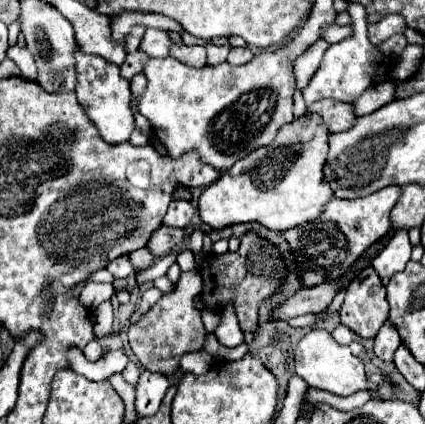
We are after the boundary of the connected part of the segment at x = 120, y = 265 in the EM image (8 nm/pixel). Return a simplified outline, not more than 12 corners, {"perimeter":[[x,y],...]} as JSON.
{"perimeter":[[127,255],[107,265],[115,279],[127,279],[135,273]]}

